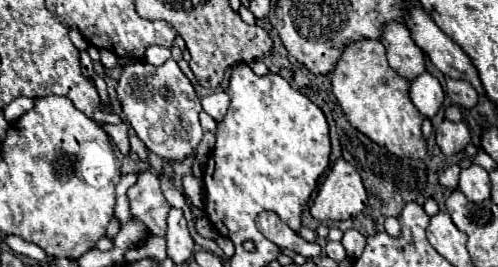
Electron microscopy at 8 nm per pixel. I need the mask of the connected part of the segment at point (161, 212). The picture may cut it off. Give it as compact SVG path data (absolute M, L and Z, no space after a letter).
M140 172L138 182L128 190L128 198L130 214L144 222L150 234L166 234L166 216L170 204L160 190L160 180L152 172Z

